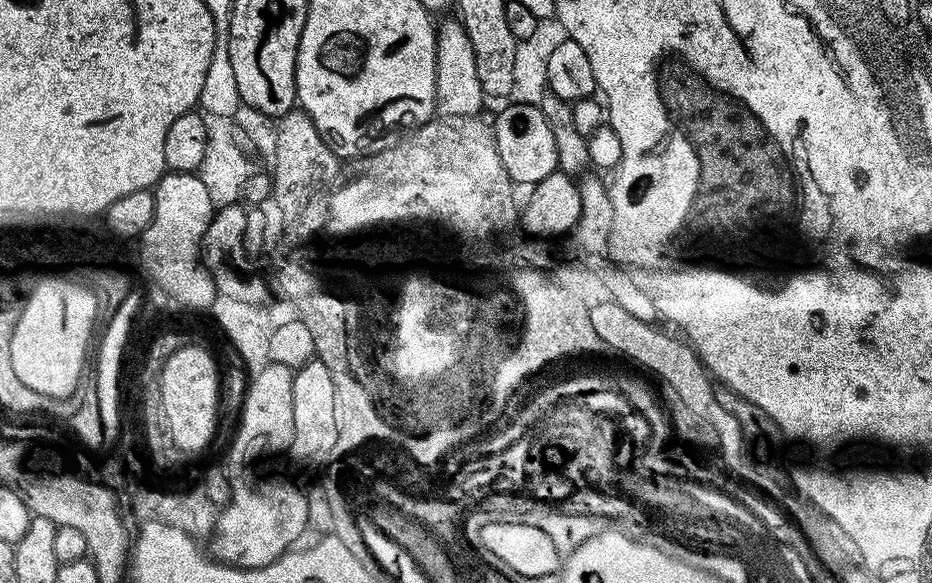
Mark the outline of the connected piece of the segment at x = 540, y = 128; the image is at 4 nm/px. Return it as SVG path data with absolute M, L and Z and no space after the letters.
M508 102L494 117L497 150L506 173L516 186L534 186L551 172L557 171L558 152L555 150L553 131L535 104Z

